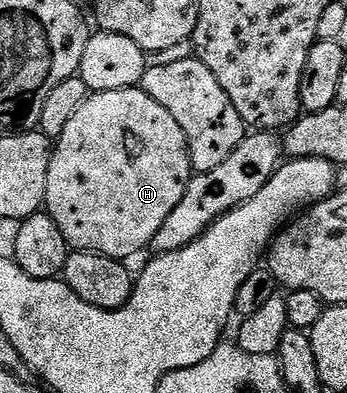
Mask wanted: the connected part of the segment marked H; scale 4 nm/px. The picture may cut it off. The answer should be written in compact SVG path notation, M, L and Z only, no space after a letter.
M142 87L93 92L88 95L85 102L81 102L77 114L73 114L73 118L69 118L65 130L54 141L49 162L45 211L48 216L53 218L53 222L57 222L57 230L61 230L61 234L65 234L68 249L76 252L100 252L103 256L127 262L130 261L130 256L137 255L142 248L146 249L150 245L153 234L157 234L157 230L161 230L165 218L169 218L169 214L173 214L173 210L177 210L177 202L181 202L181 198L185 198L185 190L189 186L192 175L191 155L187 149L185 134L181 130L181 126L177 126L173 114L169 114L169 110L165 110L165 106L161 106L161 102L153 102L153 98L149 98L149 94L145 94Z

